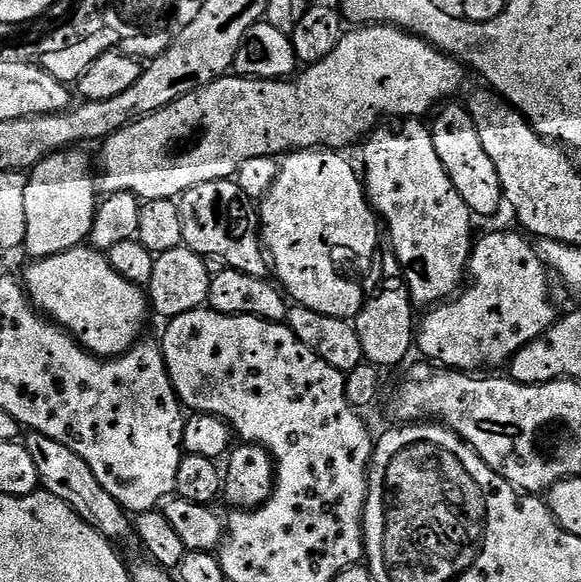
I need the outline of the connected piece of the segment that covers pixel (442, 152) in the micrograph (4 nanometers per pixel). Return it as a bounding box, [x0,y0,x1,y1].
[431,103,503,218]

